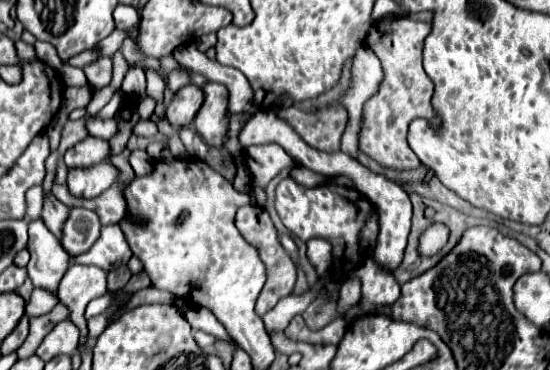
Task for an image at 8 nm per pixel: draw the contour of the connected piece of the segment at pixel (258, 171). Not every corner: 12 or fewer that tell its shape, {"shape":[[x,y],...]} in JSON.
{"shape":[[254,145],[246,149],[246,167],[252,185],[266,185],[292,159],[280,145]]}

